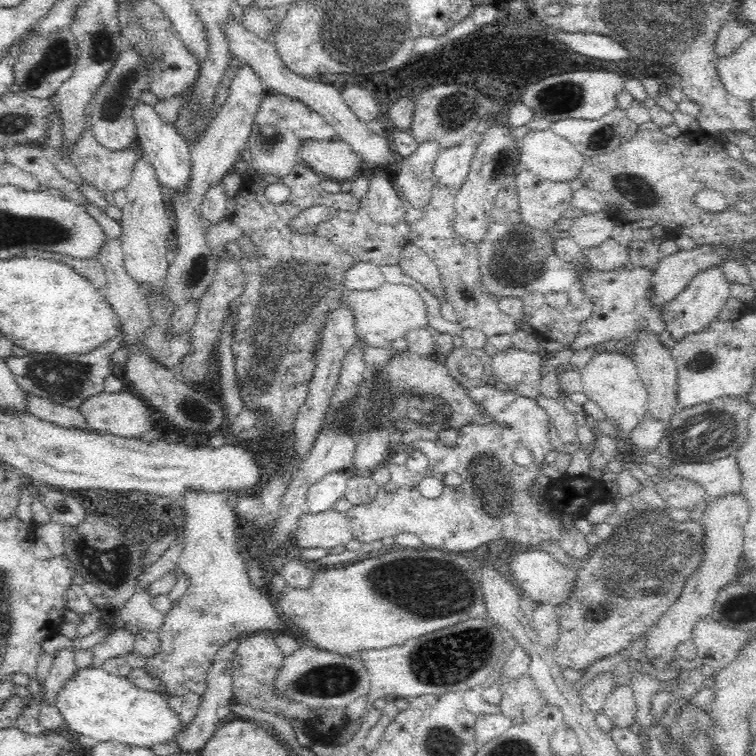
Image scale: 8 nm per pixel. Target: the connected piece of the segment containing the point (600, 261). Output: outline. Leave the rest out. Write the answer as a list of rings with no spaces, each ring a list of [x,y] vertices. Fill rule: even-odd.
[[[612,238],[602,241],[598,246],[583,249],[583,253],[591,268],[599,271],[611,271],[623,267],[628,260],[626,248],[622,248]]]

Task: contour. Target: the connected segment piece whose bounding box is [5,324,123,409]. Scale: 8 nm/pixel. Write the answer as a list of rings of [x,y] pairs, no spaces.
[[[118,326],[114,338],[104,342],[92,352],[86,354],[58,354],[39,352],[29,353],[27,356],[9,356],[5,358],[19,387],[27,393],[52,400],[62,406],[77,409],[84,399],[94,396],[104,390],[104,380],[112,370],[109,358],[123,344],[123,328]]]

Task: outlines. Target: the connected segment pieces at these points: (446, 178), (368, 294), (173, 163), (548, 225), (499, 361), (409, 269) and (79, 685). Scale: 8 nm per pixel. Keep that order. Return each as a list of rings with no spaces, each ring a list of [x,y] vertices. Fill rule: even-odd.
[[[475,133],[462,143],[441,150],[433,167],[433,176],[437,178],[438,184],[457,189],[464,184],[480,139]]]
[[[384,282],[376,290],[345,290],[340,299],[352,309],[357,338],[374,348],[389,348],[396,337],[404,336],[408,330],[428,326],[428,306],[419,292],[410,286]]]
[[[138,102],[132,108],[132,119],[136,123],[137,142],[144,147],[146,158],[156,170],[158,182],[160,181],[160,184],[164,184],[174,192],[184,192],[192,172],[191,148],[193,146],[186,143],[186,139],[172,123],[166,123],[160,119],[153,105]]]
[[[527,169],[516,172],[521,222],[551,236],[558,235],[554,224],[570,209],[572,191],[567,182],[552,182]]]
[[[512,346],[506,352],[496,352],[491,357],[494,378],[518,396],[537,399],[541,395],[540,370],[544,358],[541,349],[530,353]]]
[[[406,244],[397,265],[408,276],[420,282],[430,294],[439,299],[444,298],[445,288],[441,281],[439,268],[430,255],[426,255],[426,252],[416,246]]]
[[[85,667],[74,673],[64,684],[63,689],[56,695],[56,708],[64,717],[65,728],[75,736],[83,734],[96,738],[99,742],[126,743],[140,748],[151,749],[156,744],[166,744],[177,737],[186,724],[182,724],[175,712],[168,706],[164,694],[155,693],[136,686],[126,677],[114,675],[102,667]]]

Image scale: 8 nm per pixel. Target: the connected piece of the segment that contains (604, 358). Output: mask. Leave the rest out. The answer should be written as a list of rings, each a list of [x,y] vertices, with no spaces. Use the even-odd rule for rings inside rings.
[[[596,351],[580,369],[582,390],[606,414],[606,419],[621,431],[618,440],[630,440],[631,430],[648,414],[649,394],[640,378],[635,362],[624,353]]]

